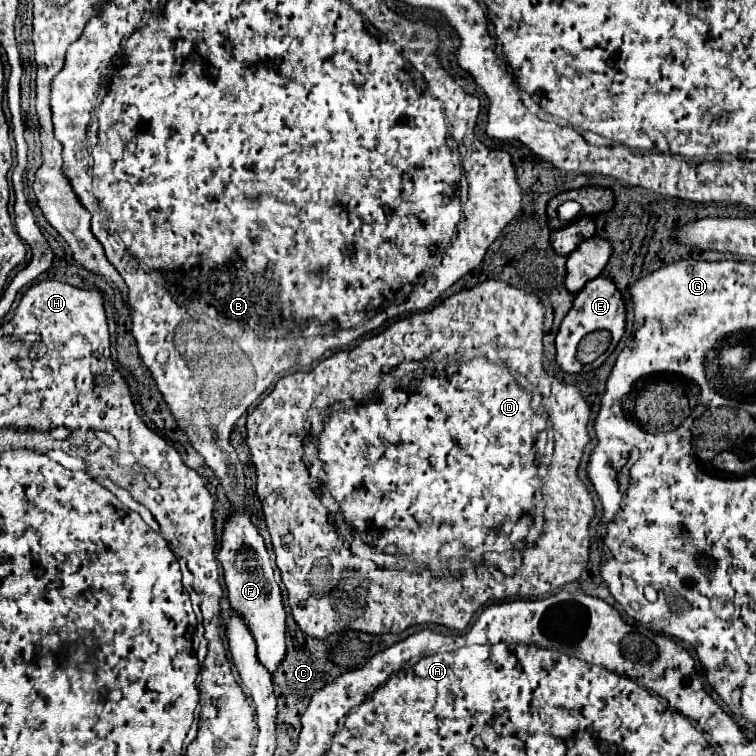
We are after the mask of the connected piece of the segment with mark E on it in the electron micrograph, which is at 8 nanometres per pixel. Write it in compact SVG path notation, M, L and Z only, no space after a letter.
M602 275L588 281L584 285L584 289L576 293L574 305L568 311L568 315L564 317L564 321L560 325L560 331L556 335L556 359L558 359L558 363L564 371L580 373L580 371L588 371L592 367L592 365L582 365L582 363L572 365L572 361L576 361L576 347L578 347L580 339L588 333L596 331L596 329L608 329L612 333L612 345L610 347L614 347L626 331L626 307L624 307L622 293L618 291L618 287L614 287L614 283L610 283Z

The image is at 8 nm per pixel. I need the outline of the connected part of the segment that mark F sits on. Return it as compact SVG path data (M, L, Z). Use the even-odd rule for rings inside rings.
M230 507L228 517L222 527L218 561L224 567L224 581L228 587L230 605L246 619L252 629L252 637L258 645L258 659L260 663L274 673L278 663L286 655L286 613L280 599L280 587L274 581L274 569L270 563L268 549L264 545L262 535L258 533L256 525L250 521L248 513L240 513L236 507Z

